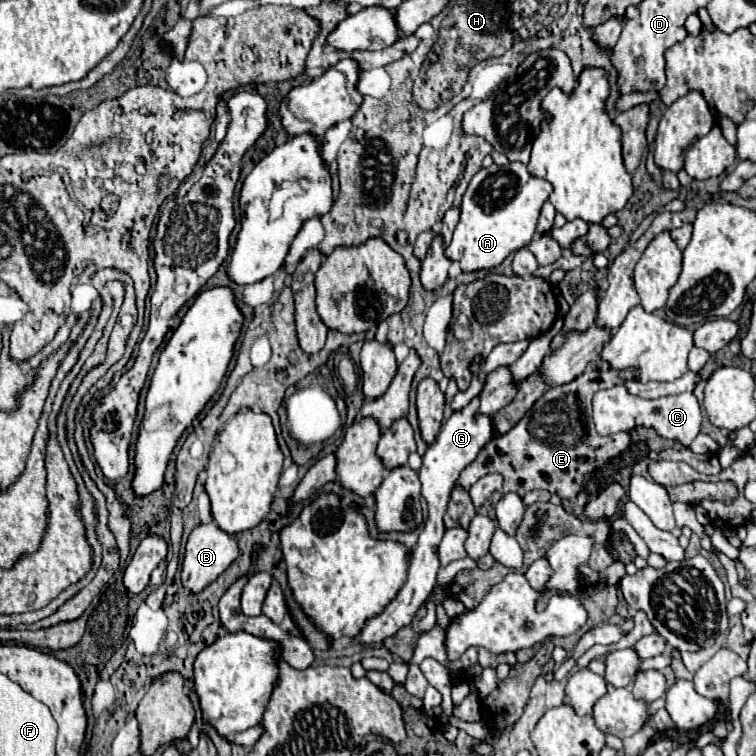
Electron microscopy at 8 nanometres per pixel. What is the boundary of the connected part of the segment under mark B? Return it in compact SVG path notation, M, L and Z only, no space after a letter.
M201 523L197 525L185 545L185 559L183 559L183 567L181 567L181 579L183 585L191 591L191 593L199 593L203 591L211 581L215 581L235 559L239 557L239 547L233 535L227 535L225 531L219 529L217 523Z

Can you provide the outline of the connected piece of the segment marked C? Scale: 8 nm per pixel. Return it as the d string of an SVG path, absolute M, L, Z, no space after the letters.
M623 387L599 391L593 397L593 417L595 417L595 427L601 435L611 435L619 431L631 431L639 425L653 427L661 437L675 439L683 443L685 447L697 437L701 431L701 407L695 399L693 393L681 393L673 397L659 397L659 399L641 399Z

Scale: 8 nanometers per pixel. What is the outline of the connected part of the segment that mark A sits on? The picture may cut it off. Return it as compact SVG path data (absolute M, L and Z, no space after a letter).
M493 163L487 169L479 169L463 193L461 219L451 245L445 249L447 257L459 261L465 273L497 267L509 253L531 243L541 207L551 191L553 185L531 177L523 163L509 163L505 167Z

